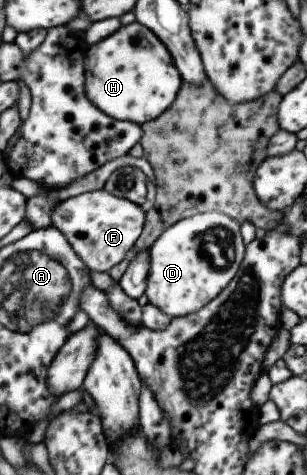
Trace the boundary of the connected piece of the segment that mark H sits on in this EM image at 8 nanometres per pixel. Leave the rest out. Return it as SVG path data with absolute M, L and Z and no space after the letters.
M137 21L88 46L83 68L88 101L109 118L140 126L155 120L172 105L183 82L164 44Z

